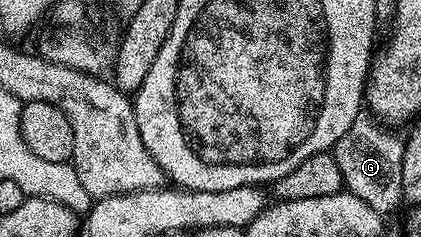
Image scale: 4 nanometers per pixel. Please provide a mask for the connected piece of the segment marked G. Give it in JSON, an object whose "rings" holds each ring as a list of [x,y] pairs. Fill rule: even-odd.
{"rings":[[[363,109],[350,122],[344,135],[334,140],[331,149],[344,175],[344,188],[381,216],[389,215],[404,200],[402,183],[405,142],[393,133],[396,132],[383,126],[370,111]]]}

